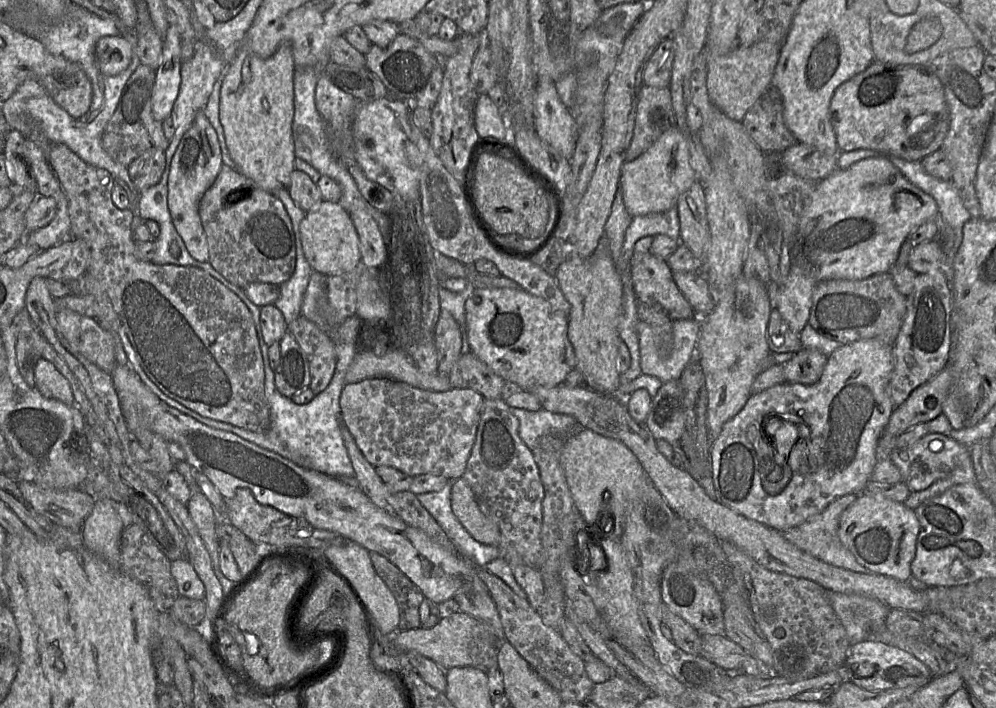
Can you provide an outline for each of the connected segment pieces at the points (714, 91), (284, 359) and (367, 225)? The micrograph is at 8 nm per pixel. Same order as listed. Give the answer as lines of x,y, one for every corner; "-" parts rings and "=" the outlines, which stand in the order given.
760,40
750,46
738,46
726,55
708,58
706,67
706,87
710,101
728,118
741,122
747,111
771,84
775,66
779,58
781,44
=
287,331
279,342
281,356
274,368
274,383
282,395
290,398
309,387
309,364
304,351
290,332
=
367,210
349,211
359,237
361,262
365,267
378,267
387,263
390,252
379,227

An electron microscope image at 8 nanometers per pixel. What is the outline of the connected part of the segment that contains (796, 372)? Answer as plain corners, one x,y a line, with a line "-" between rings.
802,347
783,364
784,382
815,384
822,376
827,356
817,349

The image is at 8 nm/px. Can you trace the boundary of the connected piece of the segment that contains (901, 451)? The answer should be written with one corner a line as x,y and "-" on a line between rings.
929,432
905,448
895,448
889,459
897,466
901,474
901,481
912,493
924,490
937,480
947,477
955,468
960,454
965,449
967,448
951,437

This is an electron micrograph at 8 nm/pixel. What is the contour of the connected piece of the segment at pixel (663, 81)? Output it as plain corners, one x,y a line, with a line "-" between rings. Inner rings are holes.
671,37
662,40
650,56
643,72
643,84
652,87
669,87
674,44

